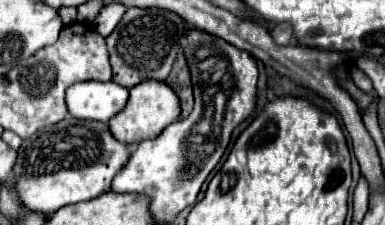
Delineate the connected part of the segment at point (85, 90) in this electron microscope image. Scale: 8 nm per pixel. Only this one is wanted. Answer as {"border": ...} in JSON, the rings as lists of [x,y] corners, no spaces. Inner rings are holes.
{"border":[[[77,82],[67,90],[69,114],[81,120],[109,122],[125,108],[129,90],[117,82]]]}

